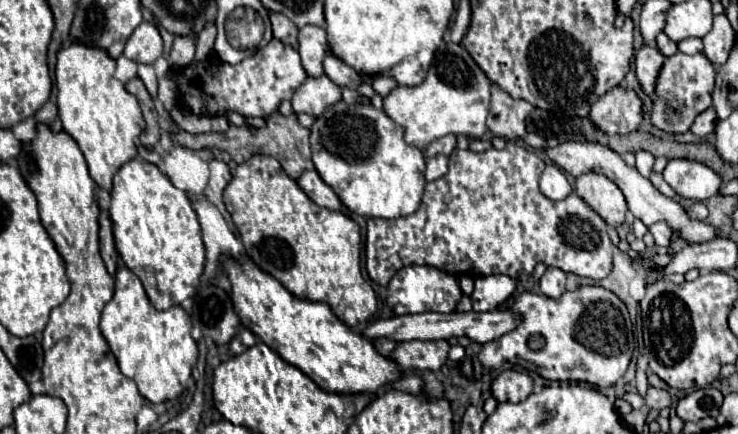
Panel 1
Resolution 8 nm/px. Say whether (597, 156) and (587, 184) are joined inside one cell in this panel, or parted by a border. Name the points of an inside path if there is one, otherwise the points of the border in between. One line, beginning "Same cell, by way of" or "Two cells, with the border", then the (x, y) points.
Two cells, with the border (576, 179), (589, 172), (596, 172), (597, 174), (607, 176), (609, 180), (613, 180), (621, 189), (622, 195), (625, 195), (628, 211)

